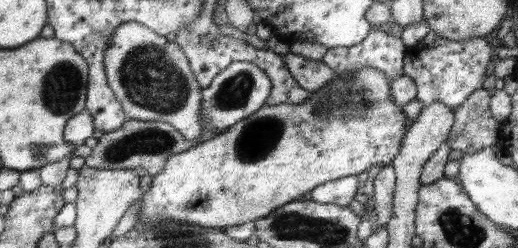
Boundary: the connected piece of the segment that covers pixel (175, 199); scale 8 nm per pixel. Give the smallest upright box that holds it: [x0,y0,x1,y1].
[137,67,408,230]

